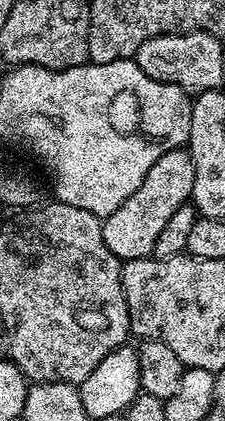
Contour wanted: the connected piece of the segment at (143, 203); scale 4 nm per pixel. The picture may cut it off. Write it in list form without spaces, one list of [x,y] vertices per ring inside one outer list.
[[[185,148],[173,149],[156,163],[152,163],[152,171],[144,175],[144,183],[112,211],[112,215],[102,218],[102,230],[104,231],[104,243],[112,255],[116,255],[119,261],[131,261],[153,254],[156,247],[156,238],[160,231],[180,211],[182,205],[187,204],[194,196],[194,180],[196,179],[196,167],[192,167],[192,155]]]

